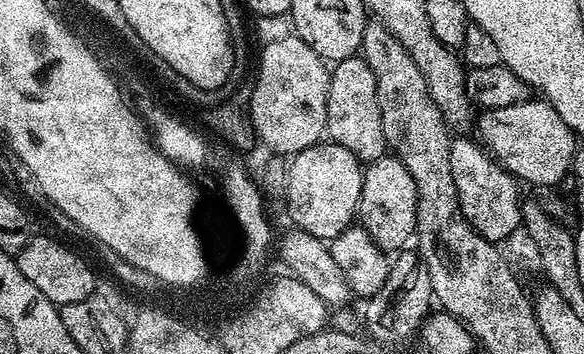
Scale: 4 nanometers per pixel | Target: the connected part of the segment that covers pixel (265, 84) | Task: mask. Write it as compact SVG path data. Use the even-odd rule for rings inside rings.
M295 34L272 40L260 52L260 77L252 92L250 115L259 143L276 154L313 148L326 136L329 65Z

